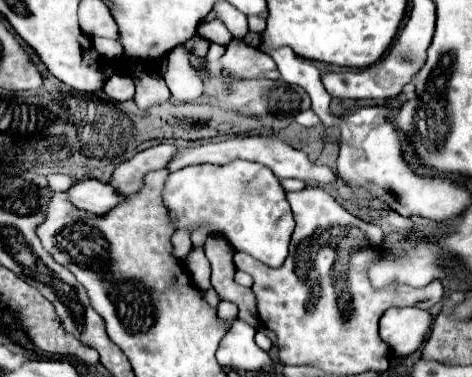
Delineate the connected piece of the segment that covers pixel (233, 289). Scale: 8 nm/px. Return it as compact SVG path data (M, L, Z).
M209 236L205 244L205 256L211 264L211 284L217 290L221 300L233 300L241 308L241 320L249 322L251 326L259 326L255 300L251 288L243 288L233 282L233 248L225 244L219 236Z

